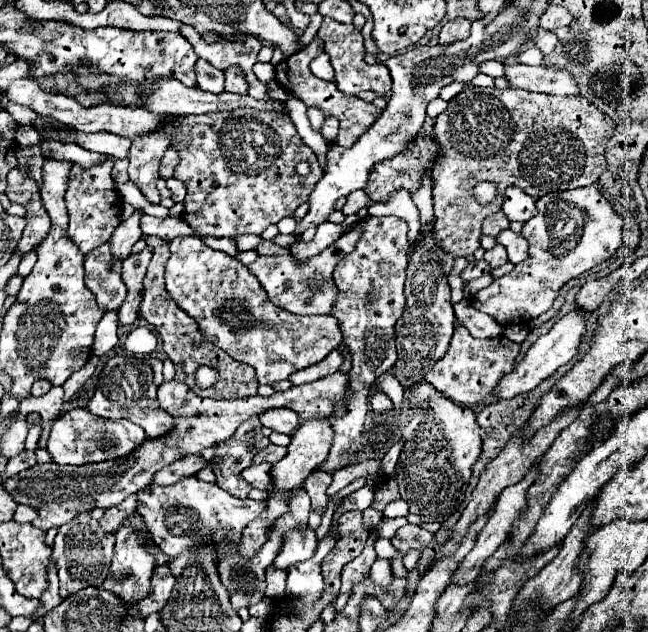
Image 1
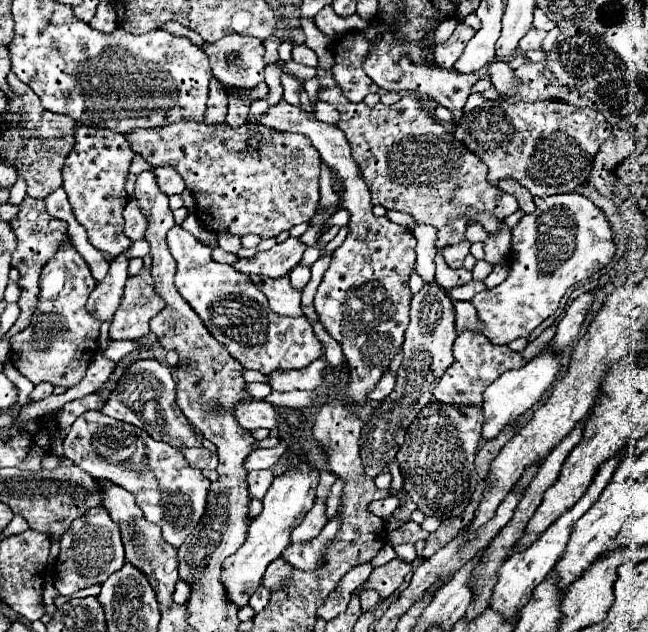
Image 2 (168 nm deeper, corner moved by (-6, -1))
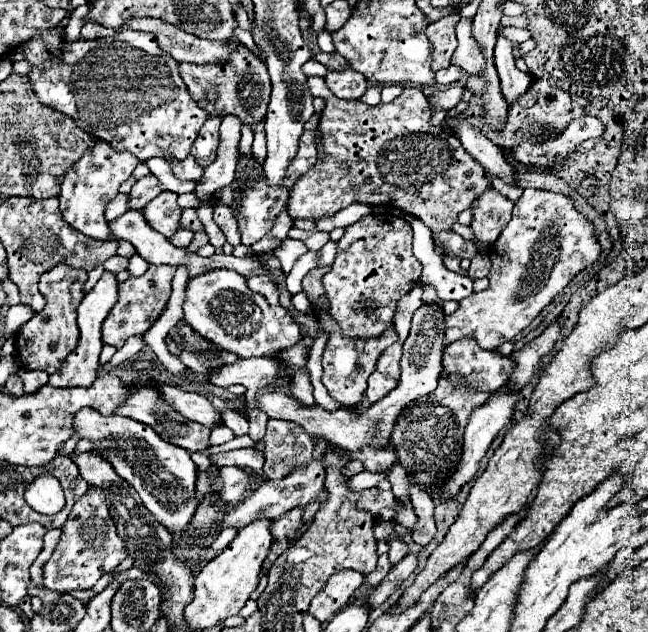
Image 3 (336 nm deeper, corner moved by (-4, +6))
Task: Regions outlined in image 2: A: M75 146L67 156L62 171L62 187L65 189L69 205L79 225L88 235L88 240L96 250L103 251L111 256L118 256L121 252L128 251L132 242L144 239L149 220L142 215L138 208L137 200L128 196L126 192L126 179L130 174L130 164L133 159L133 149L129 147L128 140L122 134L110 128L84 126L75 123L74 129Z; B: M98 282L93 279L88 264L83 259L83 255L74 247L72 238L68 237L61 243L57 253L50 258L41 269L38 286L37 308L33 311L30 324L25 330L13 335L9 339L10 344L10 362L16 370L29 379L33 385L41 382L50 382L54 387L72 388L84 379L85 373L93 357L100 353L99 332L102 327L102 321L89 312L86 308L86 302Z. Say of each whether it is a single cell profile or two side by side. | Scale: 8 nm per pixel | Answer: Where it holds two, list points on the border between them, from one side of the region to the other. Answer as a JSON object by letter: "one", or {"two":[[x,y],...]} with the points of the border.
{"A":{"two":[[130,197],[122,209],[122,217],[124,220],[124,233],[132,241]]},"B":"one"}

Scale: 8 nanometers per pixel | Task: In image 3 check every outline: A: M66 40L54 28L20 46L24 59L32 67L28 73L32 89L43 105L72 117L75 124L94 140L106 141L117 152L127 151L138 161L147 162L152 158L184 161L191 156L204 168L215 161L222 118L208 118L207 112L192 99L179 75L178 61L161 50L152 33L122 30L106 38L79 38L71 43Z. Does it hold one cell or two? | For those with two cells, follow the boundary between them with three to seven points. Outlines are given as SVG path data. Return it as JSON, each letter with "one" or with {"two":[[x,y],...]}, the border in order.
{"A":{"two":[[207,117],[190,146],[190,155]]}}

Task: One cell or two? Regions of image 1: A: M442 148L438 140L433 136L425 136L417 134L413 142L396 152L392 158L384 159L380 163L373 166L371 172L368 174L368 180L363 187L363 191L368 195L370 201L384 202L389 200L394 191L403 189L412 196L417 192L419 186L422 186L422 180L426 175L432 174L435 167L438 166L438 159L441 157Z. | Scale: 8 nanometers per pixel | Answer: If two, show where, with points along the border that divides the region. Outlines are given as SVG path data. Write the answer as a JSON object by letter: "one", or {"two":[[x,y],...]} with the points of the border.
{"A":"one"}

